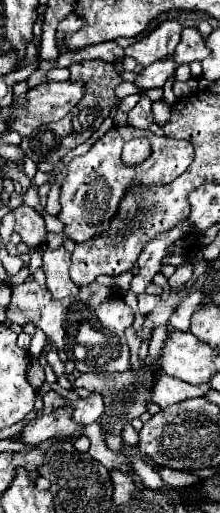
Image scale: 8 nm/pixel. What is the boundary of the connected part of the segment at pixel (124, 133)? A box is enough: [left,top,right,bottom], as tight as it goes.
[59,125,193,243]

